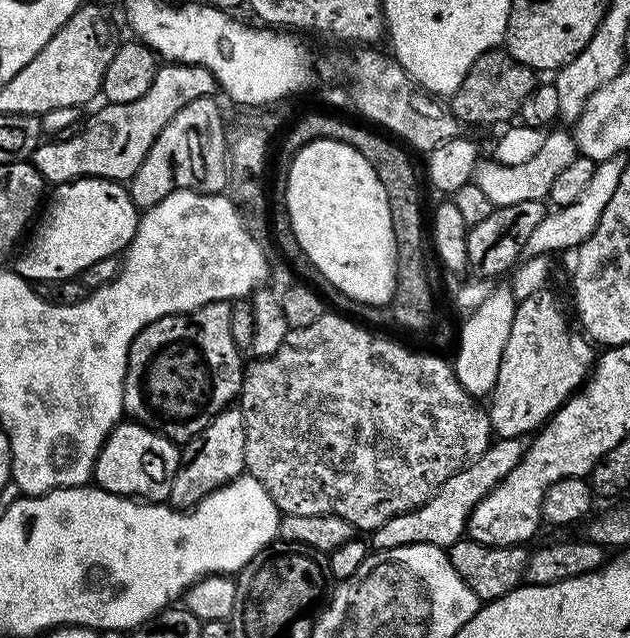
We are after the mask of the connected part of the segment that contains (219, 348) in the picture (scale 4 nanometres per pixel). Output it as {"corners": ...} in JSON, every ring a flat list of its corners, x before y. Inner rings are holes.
{"corners":[[224,301,222,303,207,303,196,311,186,311,184,315,166,315,160,319,154,319,137,337,133,337,133,345,129,349,127,358,127,372,125,373,125,389,123,390,123,413,128,420,136,423,142,423,143,426,151,428,153,431,159,431,166,439,171,439,176,445,182,445,189,442,197,433,204,431,227,407,232,406,239,398,239,391,243,387,243,377,245,374,245,359,242,359,241,349,233,341,233,333,229,330,229,313,231,312,231,303]]}

